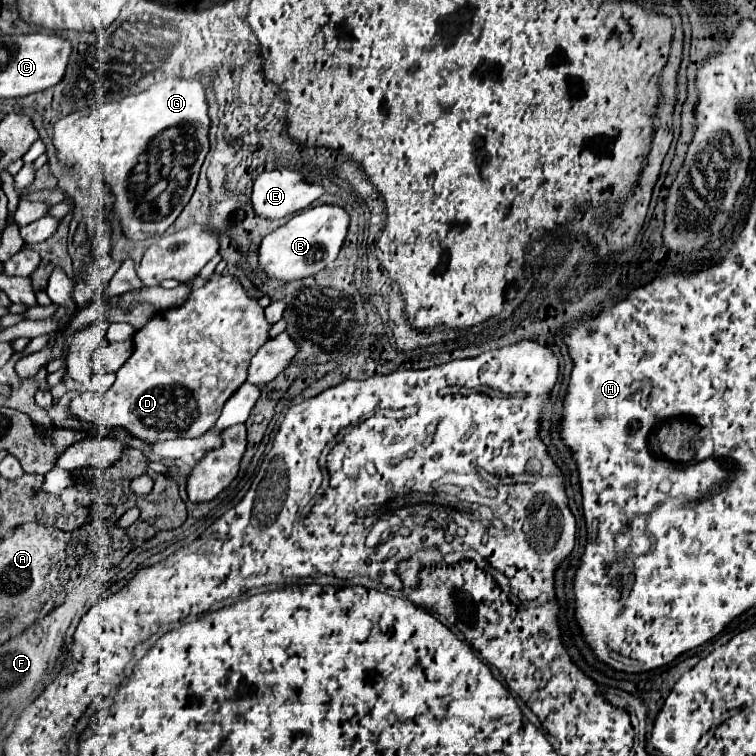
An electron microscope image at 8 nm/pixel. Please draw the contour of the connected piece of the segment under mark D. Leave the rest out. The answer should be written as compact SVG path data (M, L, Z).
M220 275L210 279L204 287L192 291L184 305L156 313L142 331L136 331L134 353L116 371L114 385L106 393L80 393L70 403L70 411L106 429L120 425L144 441L204 435L216 423L226 399L246 381L248 363L268 341L268 329L270 323L264 319L264 309L244 293L234 277Z

